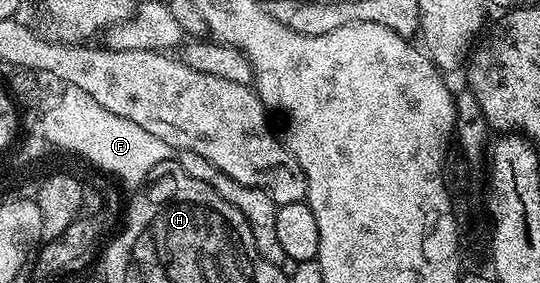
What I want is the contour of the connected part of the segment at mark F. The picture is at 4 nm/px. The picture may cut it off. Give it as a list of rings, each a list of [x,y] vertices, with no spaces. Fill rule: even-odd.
[[[65,86],[63,90],[60,99],[52,103],[55,110],[48,115],[48,136],[56,143],[92,156],[101,172],[109,171],[109,176],[123,175],[132,183],[143,184],[154,165],[173,158],[173,148],[161,138],[154,137],[154,133],[146,133],[142,125],[134,125],[134,121],[118,117],[110,113],[110,109],[102,109],[102,105],[82,89]]]

